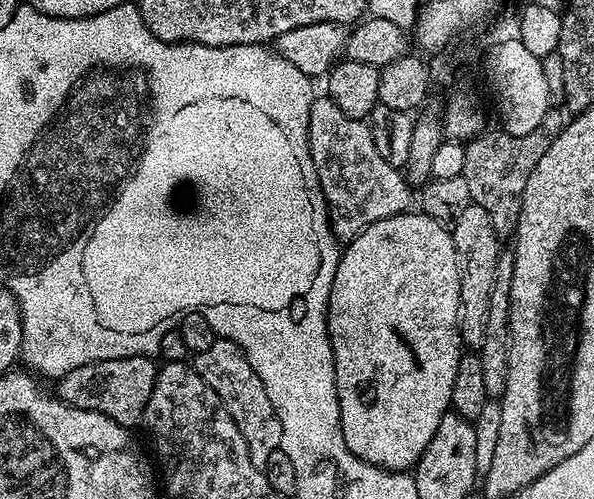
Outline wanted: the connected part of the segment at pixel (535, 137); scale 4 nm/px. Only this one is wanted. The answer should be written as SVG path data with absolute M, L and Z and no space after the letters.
M551 107L541 123L532 131L528 131L528 135L514 137L501 131L495 132L496 134L483 131L471 141L465 142L464 171L461 177L464 183L468 183L471 202L488 211L492 227L499 239L513 238L518 232L524 187L528 187L528 179L532 171L536 171L536 163L540 163L544 151L552 147L552 139L560 135L563 124L563 110Z

